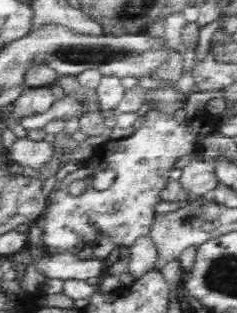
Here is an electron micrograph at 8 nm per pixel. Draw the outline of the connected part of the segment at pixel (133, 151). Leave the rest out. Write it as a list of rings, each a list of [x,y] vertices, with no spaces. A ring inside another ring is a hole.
[[[152,110],[147,114],[147,118],[142,126],[140,126],[131,136],[119,138],[117,140],[110,139],[105,143],[102,149],[93,150],[92,154],[86,159],[86,165],[78,168],[73,173],[66,175],[59,183],[57,189],[54,190],[55,197],[50,207],[44,211],[44,215],[38,224],[41,233],[41,244],[50,251],[67,251],[77,244],[83,238],[95,240],[101,232],[112,235],[114,243],[124,246],[130,245],[132,239],[138,233],[146,233],[148,225],[152,223],[152,219],[156,214],[152,206],[157,202],[156,195],[161,189],[165,189],[170,167],[174,167],[174,162],[181,154],[191,153],[200,148],[201,139],[210,134],[216,123],[208,123],[210,119],[204,121],[204,117],[194,119],[194,123],[183,122],[179,125],[177,122],[170,120],[166,114]],[[104,169],[112,169],[116,173],[116,179],[112,181],[110,187],[106,189],[96,189],[94,187],[95,176],[104,171]],[[74,181],[82,181],[86,191],[80,195],[72,195],[70,193],[70,185]]]

